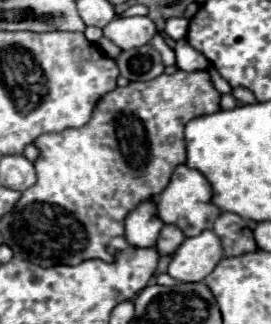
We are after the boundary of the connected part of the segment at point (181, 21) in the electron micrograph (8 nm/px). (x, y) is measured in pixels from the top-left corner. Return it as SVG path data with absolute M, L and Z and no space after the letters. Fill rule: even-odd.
M170 18L166 20L166 26L164 26L164 34L170 36L172 40L182 40L188 32L188 20L186 18Z

